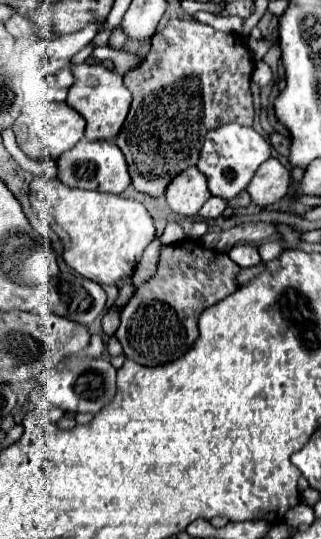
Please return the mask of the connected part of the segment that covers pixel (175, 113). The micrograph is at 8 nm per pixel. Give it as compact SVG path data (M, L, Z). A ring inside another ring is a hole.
M169 19L165 29L153 37L151 51L147 53L143 65L135 71L125 73L125 85L133 93L131 111L125 125L163 125L159 137L139 135L121 131L115 139L115 145L123 151L129 167L133 187L141 193L159 197L165 193L169 181L179 175L183 169L191 167L199 159L199 147L205 139L205 133L227 123L237 123L243 127L253 125L253 99L249 91L249 81L253 73L253 57L245 47L241 35L215 31L209 25L203 25L195 19Z

